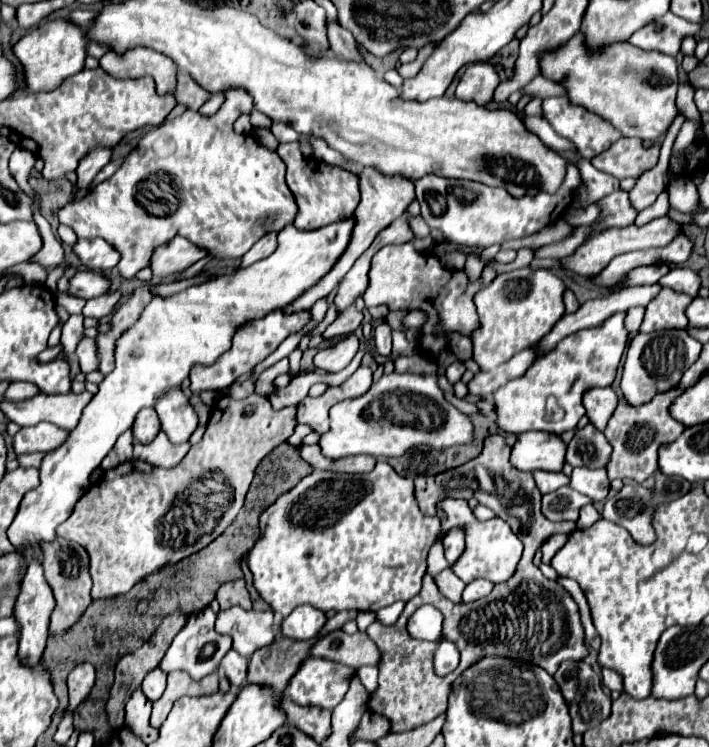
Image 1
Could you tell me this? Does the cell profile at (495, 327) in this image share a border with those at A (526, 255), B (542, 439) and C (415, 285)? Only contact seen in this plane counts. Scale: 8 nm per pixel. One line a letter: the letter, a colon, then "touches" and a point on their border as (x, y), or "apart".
A: touches (513, 269)
B: apart
C: touches (476, 311)

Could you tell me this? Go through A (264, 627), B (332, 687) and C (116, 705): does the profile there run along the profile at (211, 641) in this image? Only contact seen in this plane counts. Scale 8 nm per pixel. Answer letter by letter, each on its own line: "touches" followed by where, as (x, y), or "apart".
A: touches (222, 633)
B: apart
C: touches (172, 640)

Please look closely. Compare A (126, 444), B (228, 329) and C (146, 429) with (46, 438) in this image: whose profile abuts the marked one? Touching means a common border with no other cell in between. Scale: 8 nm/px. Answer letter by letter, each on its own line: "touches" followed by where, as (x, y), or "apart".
A: apart
B: touches (59, 445)
C: apart

